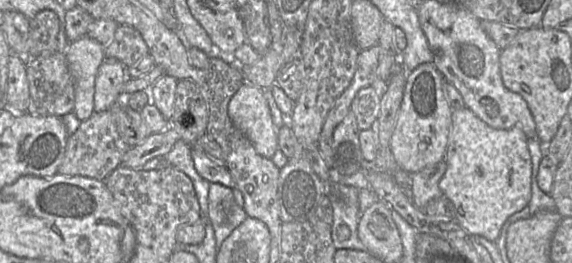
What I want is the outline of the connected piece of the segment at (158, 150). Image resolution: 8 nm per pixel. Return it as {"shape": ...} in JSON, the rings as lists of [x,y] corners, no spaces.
{"shape":[[[171,127],[160,133],[151,134],[142,143],[125,153],[120,166],[142,170],[149,160],[164,158],[180,139],[179,133]]]}

